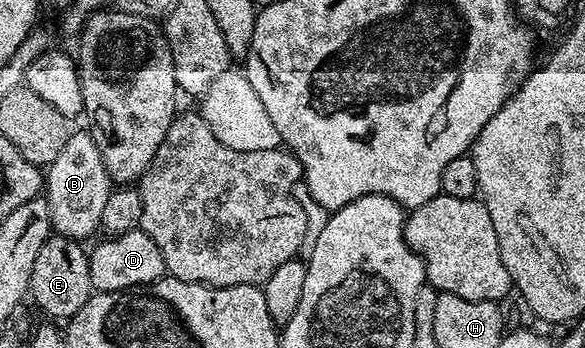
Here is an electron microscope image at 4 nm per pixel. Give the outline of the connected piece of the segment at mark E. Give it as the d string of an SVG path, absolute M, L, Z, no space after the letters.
M50 235L46 243L38 251L34 259L34 271L30 271L30 297L36 300L36 305L45 313L45 318L64 317L70 319L92 298L94 292L90 279L89 254L84 253L83 244L79 240L68 237Z

